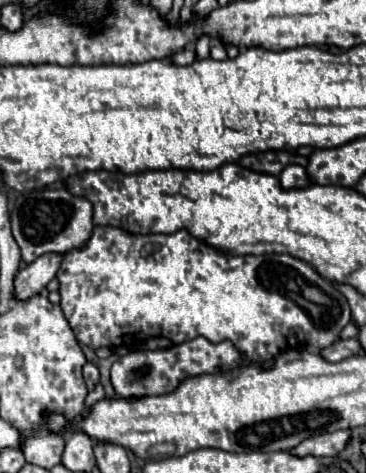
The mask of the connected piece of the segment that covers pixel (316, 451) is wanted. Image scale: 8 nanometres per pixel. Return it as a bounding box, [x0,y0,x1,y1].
[290,430,350,456]

